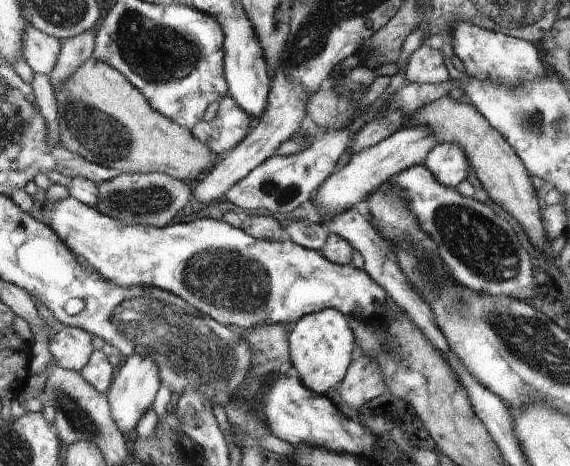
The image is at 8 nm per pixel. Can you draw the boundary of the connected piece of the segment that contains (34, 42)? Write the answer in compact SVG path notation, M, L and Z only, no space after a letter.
M31 23L24 30L24 59L34 73L50 75L60 56L62 42L53 35L36 30Z

